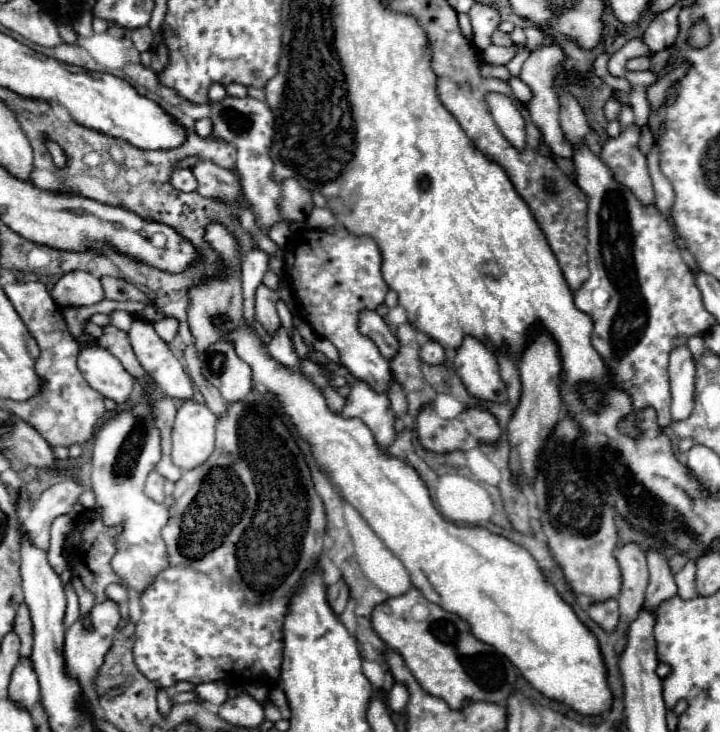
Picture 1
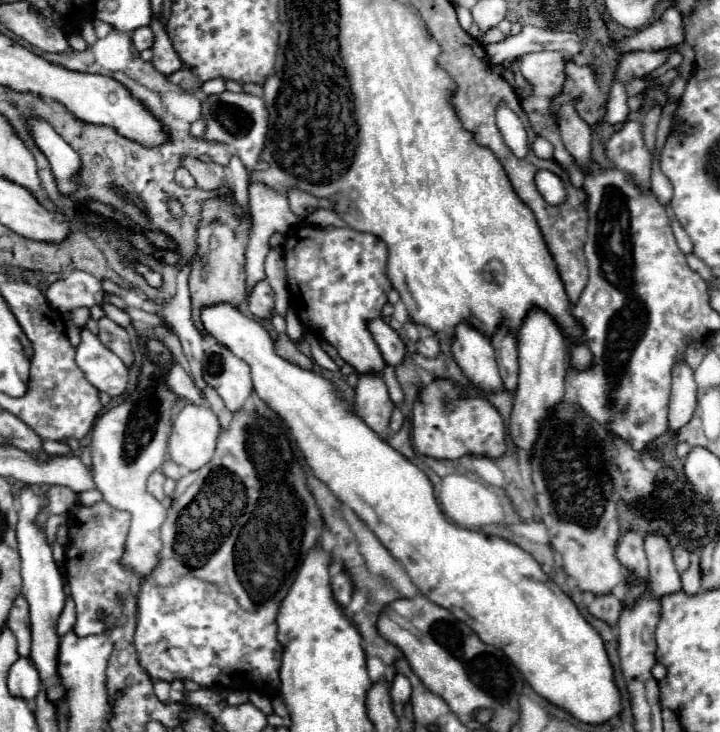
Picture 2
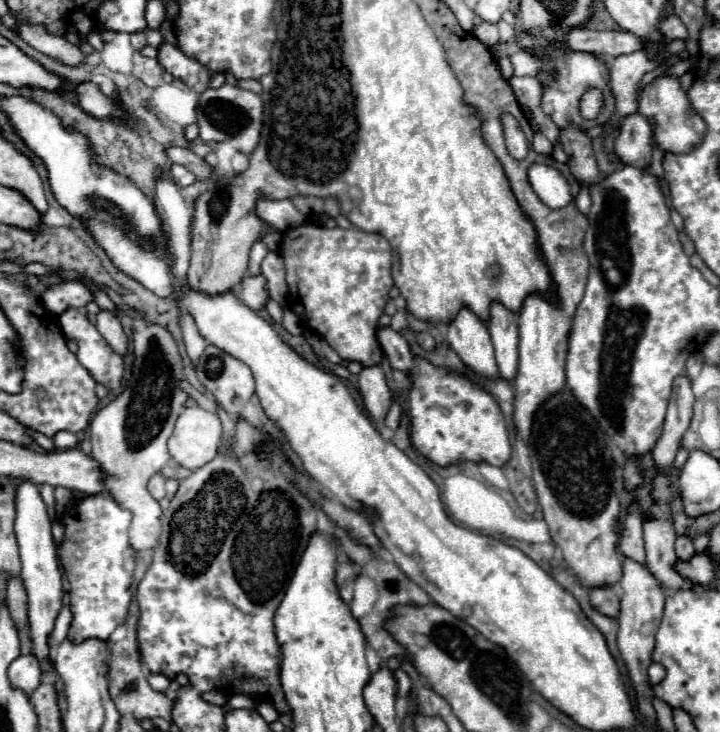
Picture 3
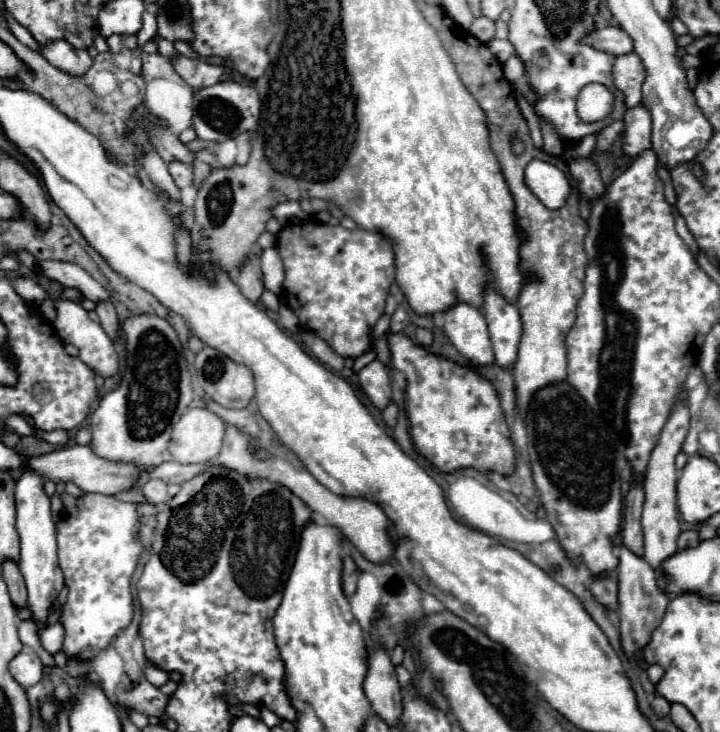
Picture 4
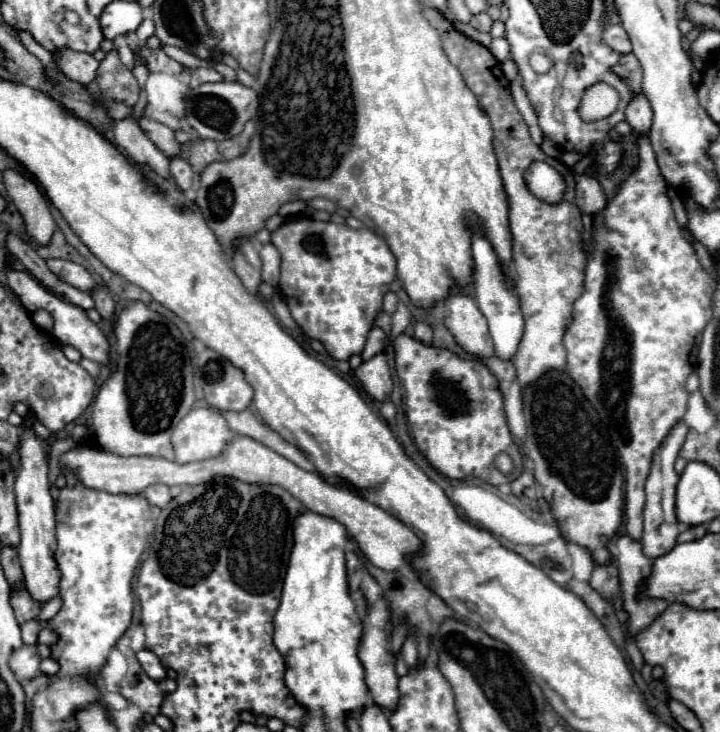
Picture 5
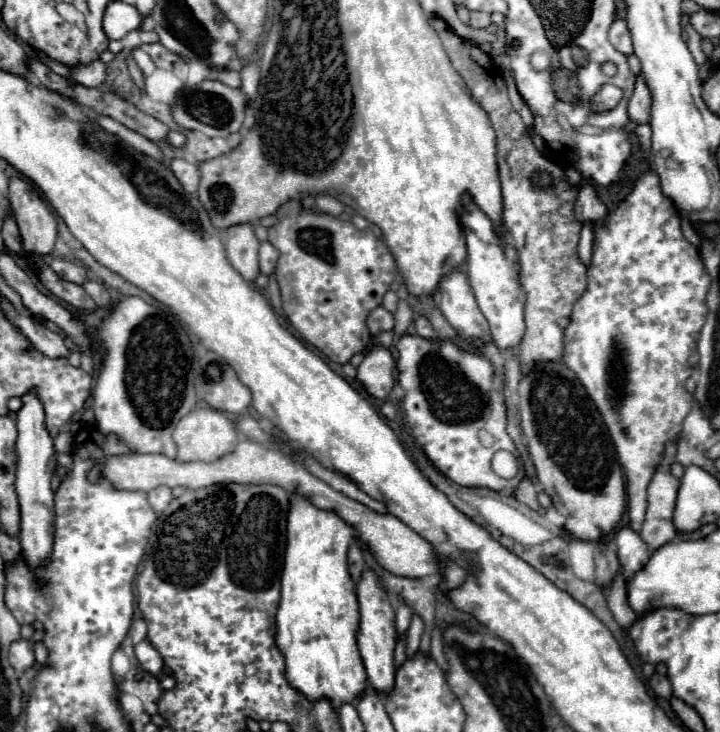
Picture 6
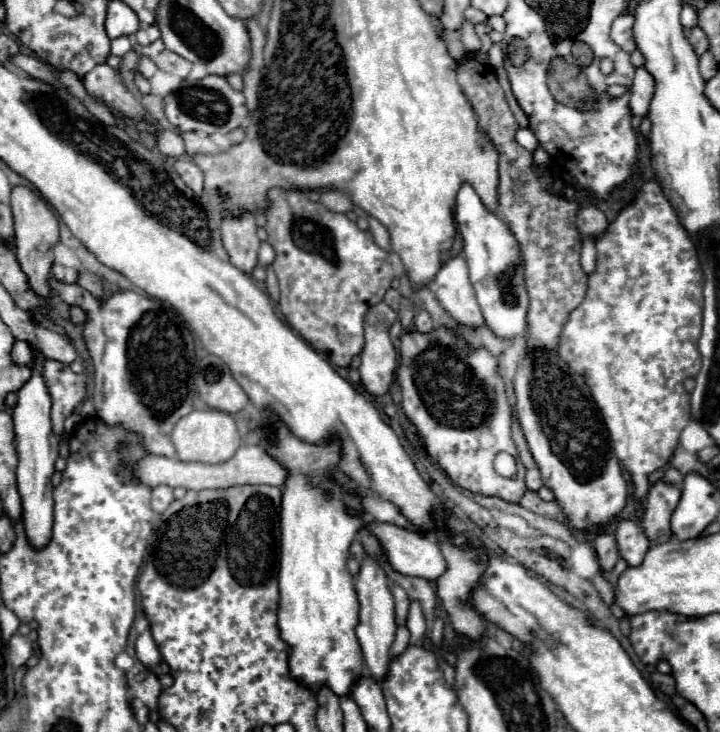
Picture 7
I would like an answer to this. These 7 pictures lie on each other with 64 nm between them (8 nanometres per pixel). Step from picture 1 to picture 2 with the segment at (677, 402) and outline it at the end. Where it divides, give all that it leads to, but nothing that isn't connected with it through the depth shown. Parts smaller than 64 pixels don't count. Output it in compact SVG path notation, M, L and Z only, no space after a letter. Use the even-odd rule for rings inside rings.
M682 362L672 370L672 394L670 394L670 412L668 412L668 430L676 434L686 426L694 414L698 402L698 390L694 382L694 372Z

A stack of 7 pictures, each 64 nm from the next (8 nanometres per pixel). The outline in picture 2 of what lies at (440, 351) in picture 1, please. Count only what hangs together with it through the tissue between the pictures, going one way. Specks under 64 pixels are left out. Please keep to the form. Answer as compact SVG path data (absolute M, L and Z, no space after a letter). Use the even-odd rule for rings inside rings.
M426 336L426 338L420 338L418 342L418 352L424 354L424 356L436 356L438 354L438 340L436 336Z

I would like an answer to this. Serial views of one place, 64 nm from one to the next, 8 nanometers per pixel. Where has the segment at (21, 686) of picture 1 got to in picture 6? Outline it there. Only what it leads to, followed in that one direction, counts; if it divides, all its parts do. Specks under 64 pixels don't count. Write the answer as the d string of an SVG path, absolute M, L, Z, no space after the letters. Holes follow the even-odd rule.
M16 640L10 644L10 664L16 672L24 672L34 666L34 642L30 640Z

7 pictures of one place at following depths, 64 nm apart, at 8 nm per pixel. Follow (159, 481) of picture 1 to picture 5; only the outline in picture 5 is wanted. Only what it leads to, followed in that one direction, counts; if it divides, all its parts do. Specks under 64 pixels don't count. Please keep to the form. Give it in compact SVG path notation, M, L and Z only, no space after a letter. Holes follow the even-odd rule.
M154 484L154 486L148 486L144 490L144 496L146 500L152 504L152 506L158 506L158 508L166 508L168 502L172 500L170 496L170 488L166 484Z

